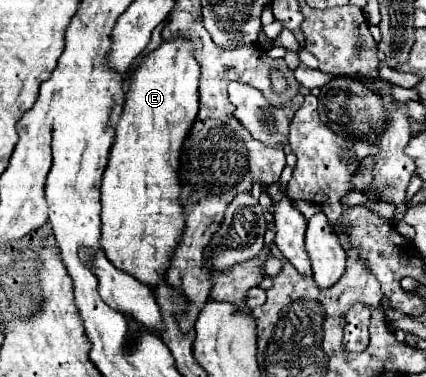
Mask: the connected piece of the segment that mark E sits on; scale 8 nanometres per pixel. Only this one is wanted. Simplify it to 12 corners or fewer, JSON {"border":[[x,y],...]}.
{"border":[[191,42],[127,76],[101,250],[155,288],[185,228],[199,112]]}

